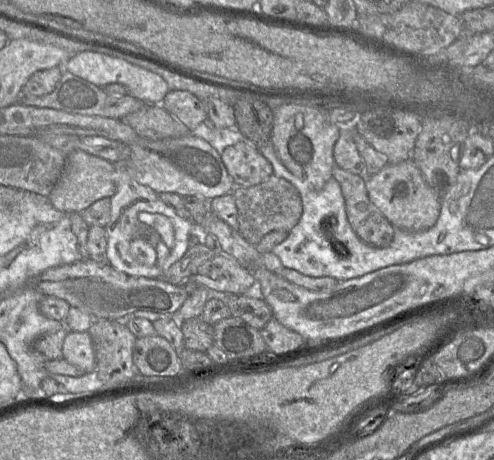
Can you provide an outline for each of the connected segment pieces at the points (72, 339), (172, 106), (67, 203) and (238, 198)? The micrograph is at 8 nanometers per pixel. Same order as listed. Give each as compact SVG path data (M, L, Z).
M68 332L63 342L63 358L85 373L96 370L94 345L88 332Z
M169 91L160 105L191 132L207 119L205 102L188 91Z
M76 150L67 155L65 169L48 200L57 210L65 213L80 213L97 200L111 198L116 190L116 165L109 160Z
M275 175L251 187L235 187L232 194L238 210L237 231L255 246L274 231L290 231L303 213L303 203L297 188L288 180Z

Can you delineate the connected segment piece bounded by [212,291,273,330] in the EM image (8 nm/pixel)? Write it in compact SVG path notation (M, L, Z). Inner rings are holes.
M216 291L212 292L212 298L226 303L231 317L241 318L258 330L261 330L273 317L271 307L263 299Z

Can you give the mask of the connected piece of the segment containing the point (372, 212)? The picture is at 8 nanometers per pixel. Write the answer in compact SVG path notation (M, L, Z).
M334 166L332 177L341 188L347 219L356 235L373 247L387 247L394 237L394 226L370 201L366 179Z

